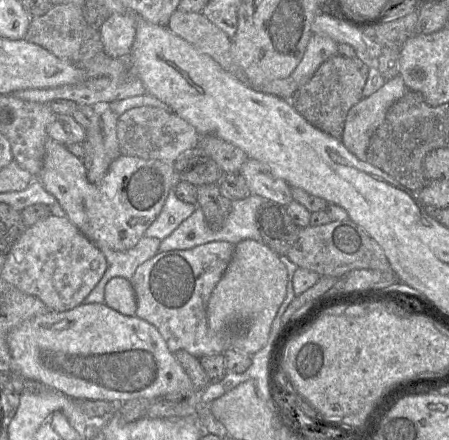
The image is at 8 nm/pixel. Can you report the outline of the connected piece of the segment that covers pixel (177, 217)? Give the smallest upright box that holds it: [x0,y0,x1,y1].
[145,187,196,241]

